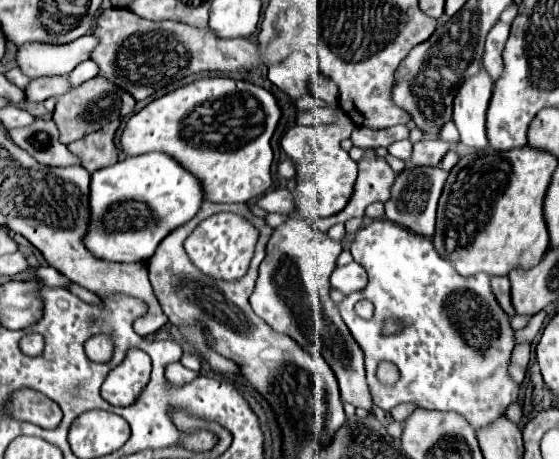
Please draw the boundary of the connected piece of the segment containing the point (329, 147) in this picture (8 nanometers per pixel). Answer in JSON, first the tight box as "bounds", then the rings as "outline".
{"bounds":[249,110,373,410],"outline":[[[335,110],[343,122],[339,126],[293,126],[283,136],[281,146],[291,158],[297,170],[297,188],[295,188],[295,210],[287,216],[283,226],[273,230],[273,236],[267,244],[267,256],[261,262],[259,278],[255,290],[249,298],[251,308],[261,316],[273,330],[293,338],[301,348],[315,346],[339,382],[341,400],[353,406],[371,410],[373,402],[365,382],[365,354],[351,338],[347,326],[339,318],[339,310],[329,298],[329,276],[335,270],[335,260],[341,254],[341,244],[331,240],[327,234],[319,234],[313,226],[321,216],[333,216],[345,208],[353,194],[353,184],[357,178],[357,164],[349,154],[339,146],[343,138],[349,138],[353,132],[353,122],[341,112]]]}

